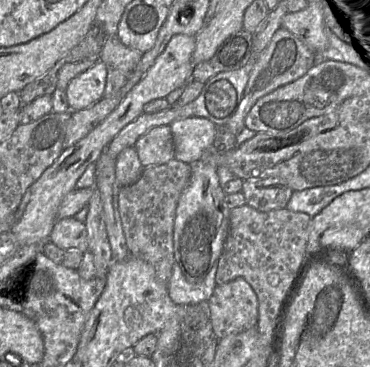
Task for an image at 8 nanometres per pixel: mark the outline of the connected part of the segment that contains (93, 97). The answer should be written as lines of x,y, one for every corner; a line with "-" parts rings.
99,60
69,82
65,91
71,112
89,108
103,98
107,70
107,65

